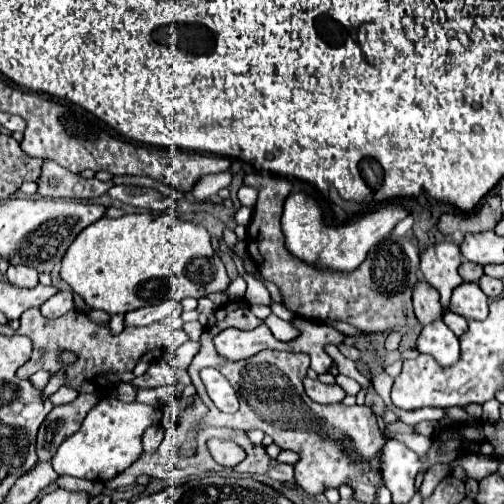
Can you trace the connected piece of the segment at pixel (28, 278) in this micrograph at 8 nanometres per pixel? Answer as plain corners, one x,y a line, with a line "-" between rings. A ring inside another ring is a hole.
11,265
5,275
7,275
7,281
11,285
15,285
15,287
31,289
31,287
35,287
39,283
37,281
39,273
33,267
29,267
29,265

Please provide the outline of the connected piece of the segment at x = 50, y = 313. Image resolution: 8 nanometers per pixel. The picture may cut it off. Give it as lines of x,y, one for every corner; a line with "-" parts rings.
57,291
53,297
49,297
49,301
45,301
45,305
41,305
41,313
47,319
57,319
63,313
67,313
69,309
73,309
73,293
71,291

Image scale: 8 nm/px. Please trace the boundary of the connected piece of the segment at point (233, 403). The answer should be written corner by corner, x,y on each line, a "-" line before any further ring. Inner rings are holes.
203,369
201,379
217,409
221,409
223,413
235,413
239,409
235,389
217,369

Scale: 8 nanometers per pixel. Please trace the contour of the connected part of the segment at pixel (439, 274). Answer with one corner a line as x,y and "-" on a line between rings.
443,241
429,245
421,251
421,273
425,281
439,291
441,305
449,305
453,289
463,283
463,279
457,273
459,265
461,253
455,243

